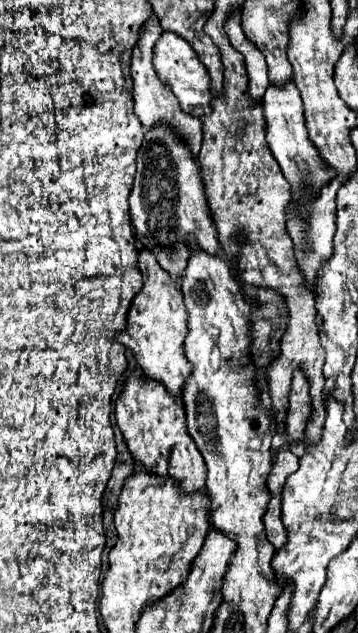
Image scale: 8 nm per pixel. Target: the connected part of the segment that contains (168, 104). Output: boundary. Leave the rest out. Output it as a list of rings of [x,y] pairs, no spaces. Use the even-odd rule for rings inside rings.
[[[152,18],[142,28],[140,40],[138,40],[136,48],[134,48],[134,54],[132,54],[134,114],[138,116],[138,120],[142,122],[144,128],[154,128],[156,124],[166,124],[168,128],[176,128],[176,134],[180,136],[180,140],[184,140],[186,146],[190,148],[192,156],[198,158],[198,148],[202,144],[202,120],[198,120],[196,116],[186,116],[186,112],[180,110],[178,100],[174,98],[170,88],[158,78],[158,74],[154,72],[154,66],[152,66],[152,50],[154,50],[154,44],[158,42],[160,36],[162,36],[162,26],[158,24],[158,18]]]

